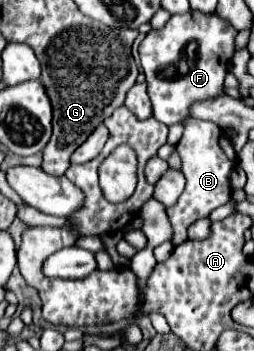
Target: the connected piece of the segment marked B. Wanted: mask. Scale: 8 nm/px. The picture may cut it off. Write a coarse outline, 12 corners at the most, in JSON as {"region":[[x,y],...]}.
{"region":[[185,121],[177,143],[187,187],[166,209],[173,246],[231,197],[237,159],[211,121]]}

